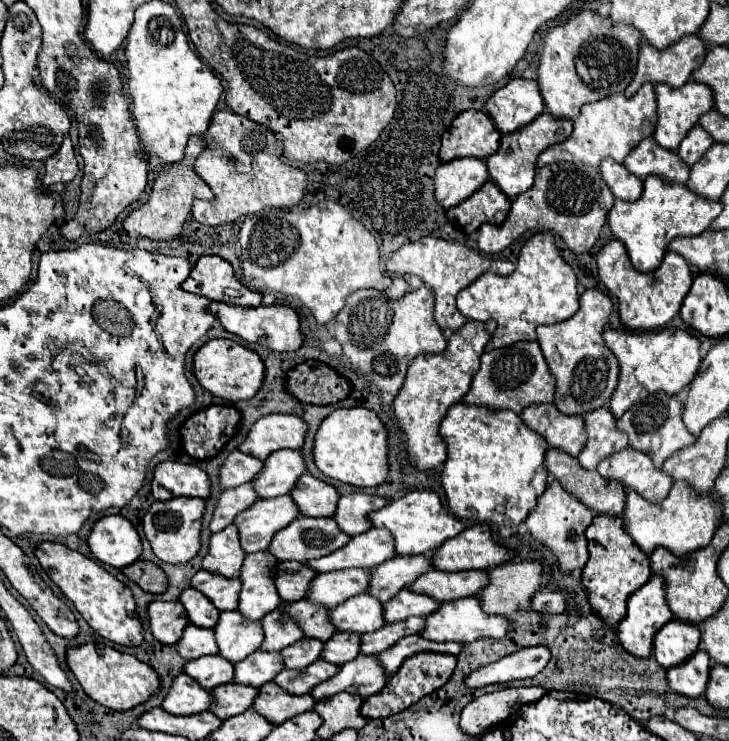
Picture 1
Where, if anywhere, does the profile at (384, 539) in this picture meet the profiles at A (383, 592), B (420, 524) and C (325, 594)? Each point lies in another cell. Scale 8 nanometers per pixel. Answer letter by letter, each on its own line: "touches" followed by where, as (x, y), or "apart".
A: touches (382, 561)
B: touches (390, 535)
C: touches (343, 569)

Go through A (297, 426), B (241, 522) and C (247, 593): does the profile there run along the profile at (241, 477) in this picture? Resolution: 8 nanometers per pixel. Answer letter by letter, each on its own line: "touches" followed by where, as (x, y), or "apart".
A: touches (249, 455)
B: apart
C: apart

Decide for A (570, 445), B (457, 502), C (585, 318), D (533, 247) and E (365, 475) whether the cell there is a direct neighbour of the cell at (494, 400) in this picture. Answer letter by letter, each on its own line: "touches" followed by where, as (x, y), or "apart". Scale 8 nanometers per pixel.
A: touches (536, 403)
B: touches (490, 409)
C: touches (548, 369)
D: touches (512, 344)
E: apart

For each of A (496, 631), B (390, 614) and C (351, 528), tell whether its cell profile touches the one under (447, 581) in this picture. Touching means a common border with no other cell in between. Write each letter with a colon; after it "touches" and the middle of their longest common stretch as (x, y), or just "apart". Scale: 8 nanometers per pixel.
A: touches (457, 599)
B: touches (424, 595)
C: apart

